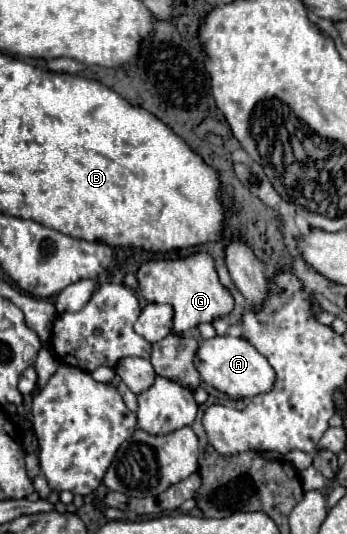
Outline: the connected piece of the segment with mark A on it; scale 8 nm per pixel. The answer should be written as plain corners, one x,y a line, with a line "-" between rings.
214,336
204,340
196,354
196,366
206,384
234,398
252,398
270,392
276,382
276,372
268,364
266,356
262,356
248,340
234,336

